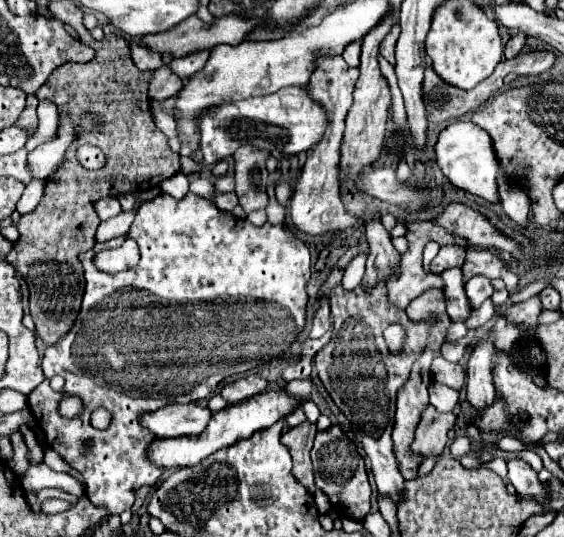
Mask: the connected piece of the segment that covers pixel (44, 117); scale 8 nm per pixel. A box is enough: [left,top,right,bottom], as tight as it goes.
[26,102,58,152]

